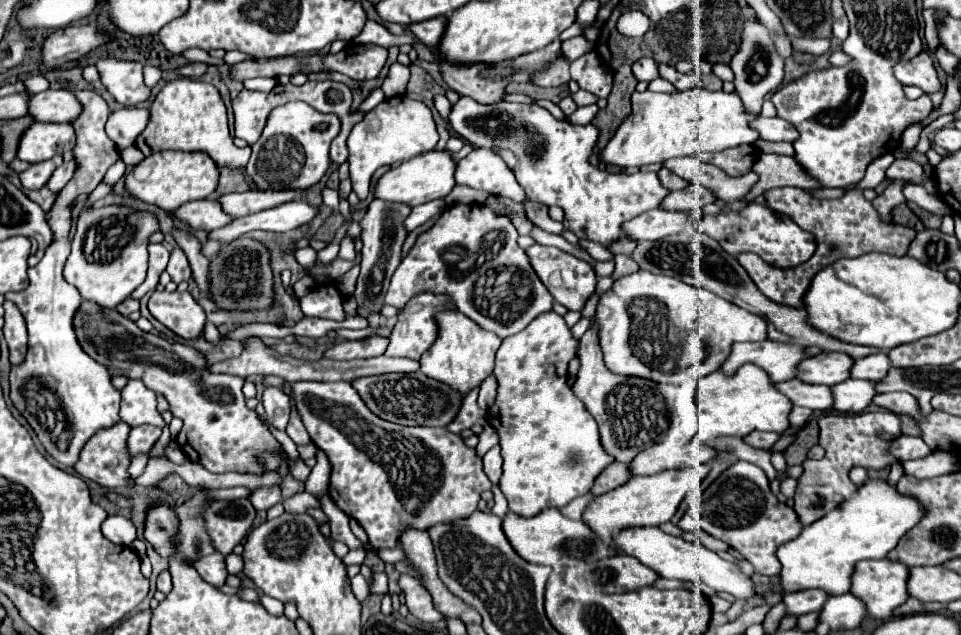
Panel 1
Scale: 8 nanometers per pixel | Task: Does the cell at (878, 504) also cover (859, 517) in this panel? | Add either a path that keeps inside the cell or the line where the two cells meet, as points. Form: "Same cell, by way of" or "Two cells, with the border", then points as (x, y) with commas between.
Same cell, by way of (870, 513)

